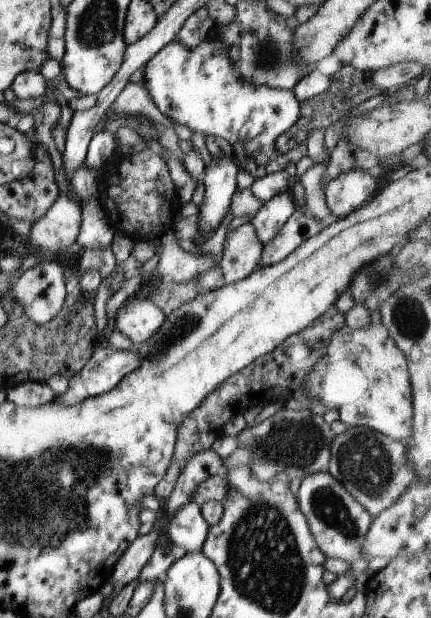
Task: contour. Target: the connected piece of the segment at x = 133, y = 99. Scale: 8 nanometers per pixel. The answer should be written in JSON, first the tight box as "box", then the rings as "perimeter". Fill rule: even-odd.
{"box":[109,82,175,129],"perimeter":[[[129,82],[117,95],[109,110],[132,115],[144,114],[156,124],[163,124],[164,127],[175,129],[174,121],[158,110],[143,83]]]}

